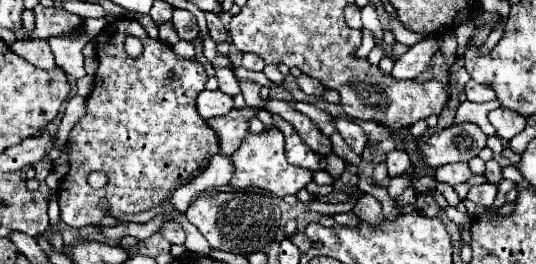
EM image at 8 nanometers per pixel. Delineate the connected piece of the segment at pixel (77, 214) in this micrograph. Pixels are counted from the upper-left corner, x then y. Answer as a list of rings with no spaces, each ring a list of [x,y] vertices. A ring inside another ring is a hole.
[[[118,18],[110,22],[94,42],[100,60],[100,68],[96,72],[94,82],[96,86],[92,88],[86,100],[86,116],[70,132],[70,170],[62,178],[58,188],[60,218],[64,218],[64,222],[74,228],[102,222],[102,198],[110,202],[112,216],[138,214],[142,210],[150,210],[166,196],[170,196],[178,186],[198,176],[200,170],[208,166],[208,160],[218,154],[218,140],[214,140],[214,132],[206,128],[206,122],[196,112],[196,96],[204,90],[204,84],[208,80],[204,66],[196,58],[188,60],[176,56],[172,46],[160,40],[152,40],[142,28],[142,24],[132,18]],[[130,34],[138,36],[144,44],[144,52],[138,58],[130,58],[124,52],[124,38]],[[168,72],[172,72],[176,78],[168,80]],[[98,170],[108,176],[108,184],[100,190],[92,190],[88,184],[88,174]]]

